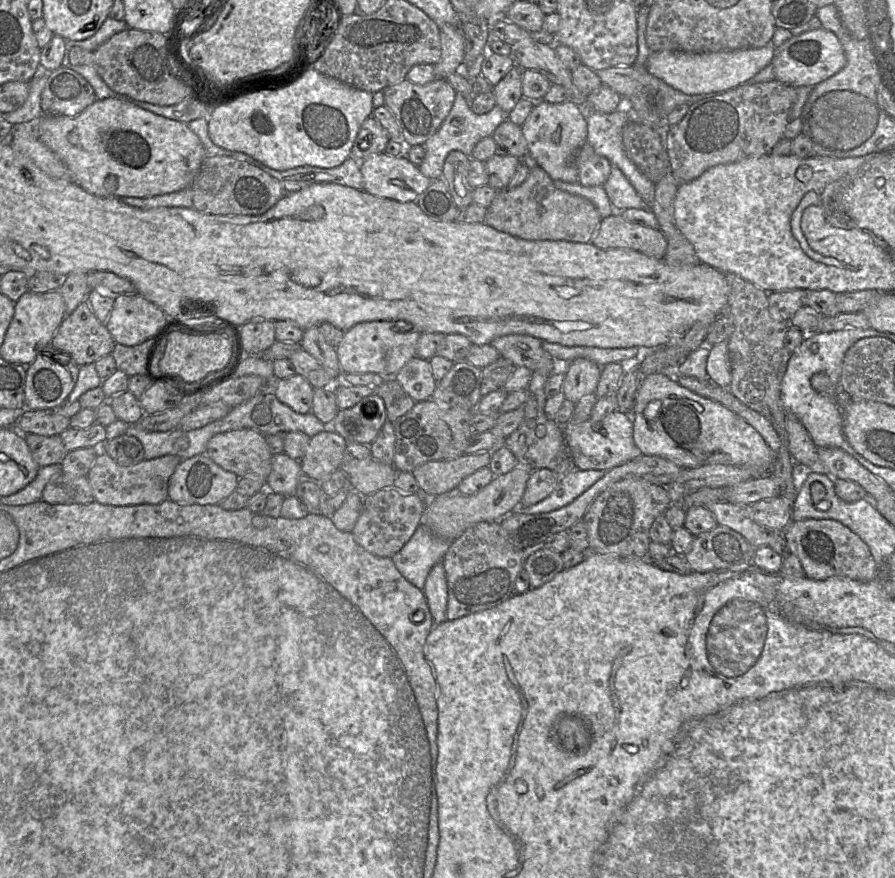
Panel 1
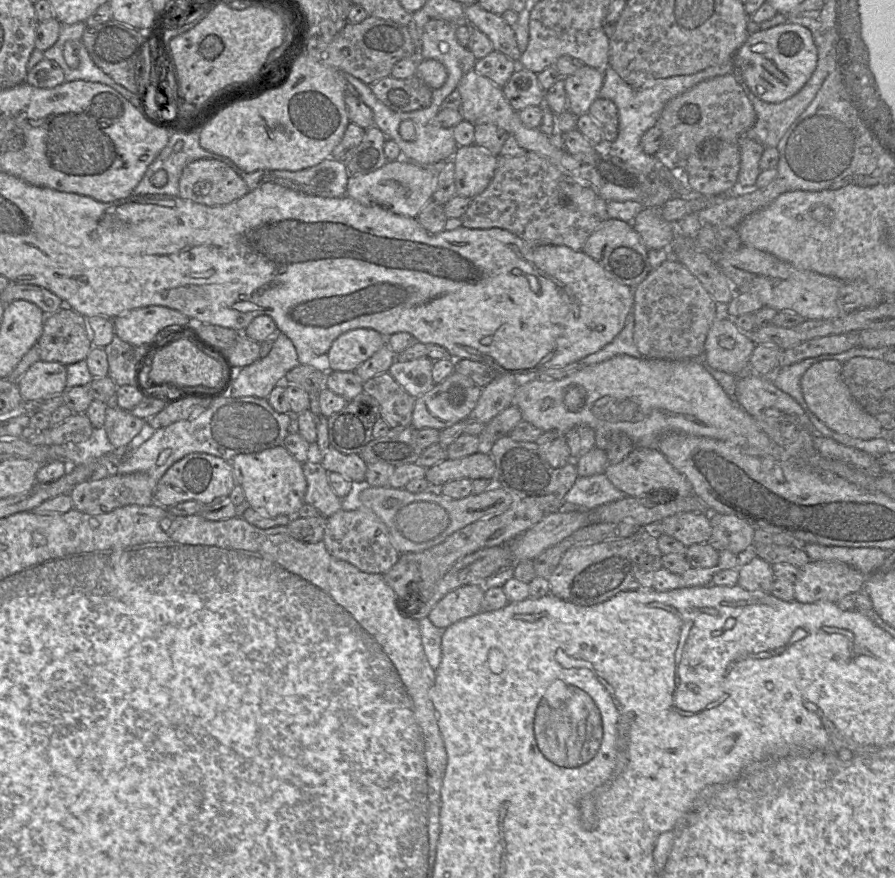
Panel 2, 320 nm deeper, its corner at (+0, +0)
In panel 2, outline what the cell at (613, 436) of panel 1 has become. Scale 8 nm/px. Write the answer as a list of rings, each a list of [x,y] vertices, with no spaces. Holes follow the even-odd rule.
[[[634,447],[621,462],[608,464],[604,474],[615,487],[629,497],[640,497],[656,490],[668,490],[680,496],[694,494],[687,478],[678,472],[656,447]]]

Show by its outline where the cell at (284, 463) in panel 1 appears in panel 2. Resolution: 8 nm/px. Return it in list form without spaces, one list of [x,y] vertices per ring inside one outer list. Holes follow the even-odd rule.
[[[306,461],[302,468],[307,481],[304,503],[315,507],[325,518],[341,510],[342,499],[331,488],[328,472],[322,464]]]

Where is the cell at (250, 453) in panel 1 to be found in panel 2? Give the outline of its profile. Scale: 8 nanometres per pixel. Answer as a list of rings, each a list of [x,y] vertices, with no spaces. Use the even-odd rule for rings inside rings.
[[[276,446],[260,453],[239,454],[231,460],[235,485],[240,485],[250,507],[276,517],[298,517],[304,504],[307,481],[302,463],[297,461],[284,446]]]

